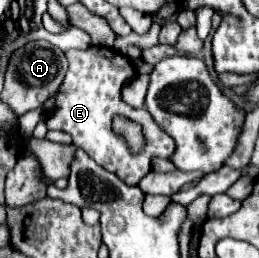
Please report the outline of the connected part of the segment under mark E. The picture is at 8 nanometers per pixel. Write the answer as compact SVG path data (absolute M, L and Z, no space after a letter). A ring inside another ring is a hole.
M90 46L86 50L68 50L68 74L60 86L56 110L48 116L48 130L68 132L78 148L82 148L94 162L104 170L116 174L126 184L138 184L150 172L150 158L162 156L170 158L174 152L174 140L160 130L146 108L132 108L122 100L122 88L128 84L128 78L136 76L136 68L128 56L106 46ZM122 116L142 126L146 146L140 154L132 154L126 140L120 138L112 128L112 118Z

